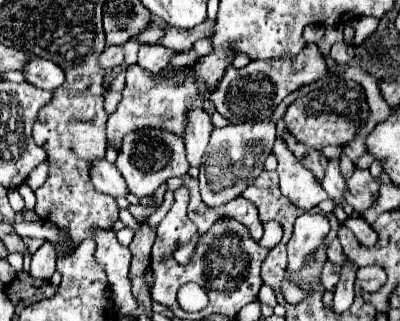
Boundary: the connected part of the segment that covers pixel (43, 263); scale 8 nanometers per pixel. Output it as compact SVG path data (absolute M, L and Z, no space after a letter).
M43 243L31 257L31 275L35 279L49 279L55 273L57 251L51 243Z

